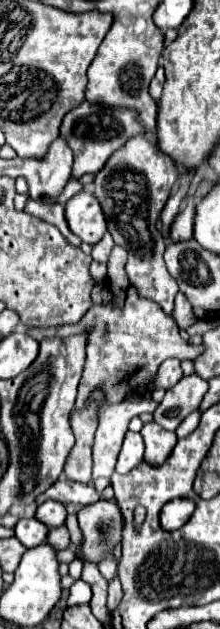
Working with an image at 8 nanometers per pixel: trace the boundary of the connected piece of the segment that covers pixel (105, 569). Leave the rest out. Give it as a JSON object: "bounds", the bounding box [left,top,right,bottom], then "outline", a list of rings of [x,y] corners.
{"bounds":[99,558,117,580],"outline":[[[107,558],[103,564],[99,562],[99,572],[107,578],[107,580],[113,580],[115,576],[117,576],[117,562],[115,562],[115,558]]]}

